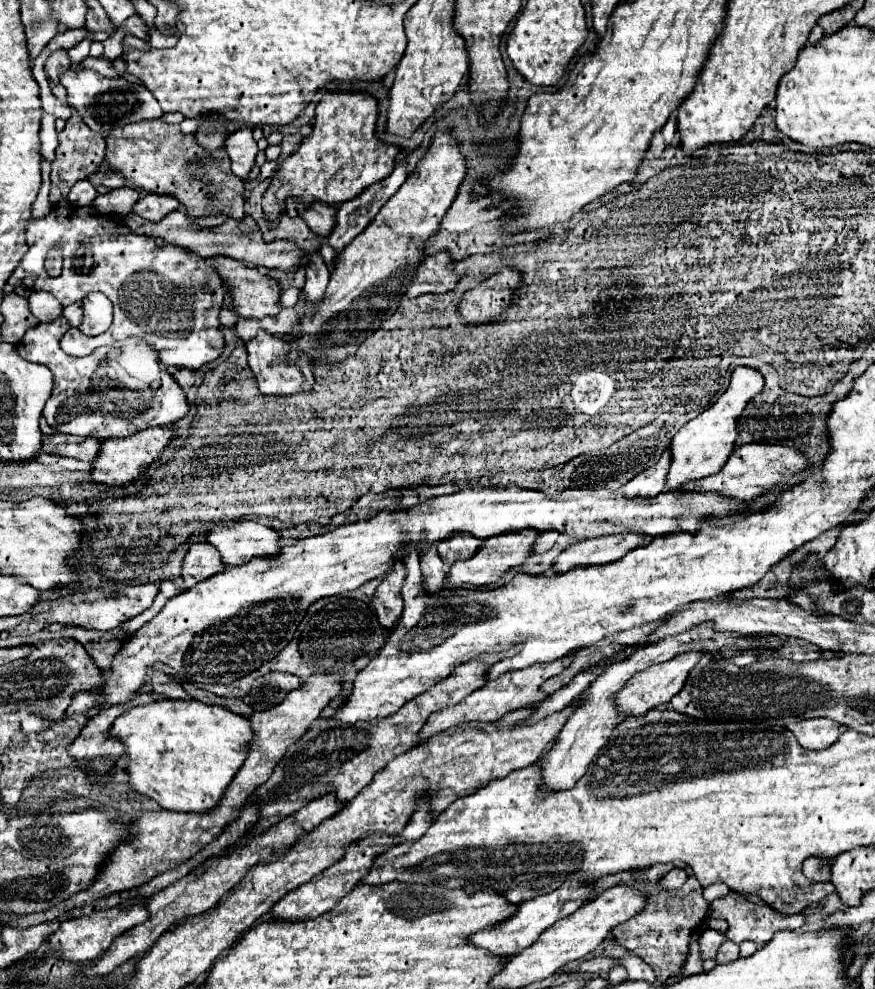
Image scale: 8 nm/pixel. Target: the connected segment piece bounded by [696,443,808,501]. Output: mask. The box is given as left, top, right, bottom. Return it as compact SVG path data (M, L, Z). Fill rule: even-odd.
M748 443L734 449L722 471L710 475L708 479L696 479L696 493L716 493L740 501L750 501L762 495L774 485L784 485L786 475L800 471L808 465L808 459L796 447L786 447L780 443Z

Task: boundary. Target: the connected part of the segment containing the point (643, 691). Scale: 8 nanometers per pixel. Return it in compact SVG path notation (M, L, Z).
M688 651L684 655L676 655L676 659L670 659L668 663L656 663L654 667L648 667L640 673L636 673L618 693L616 693L616 705L618 711L626 713L626 715L644 715L646 711L668 703L678 691L680 687L684 687L688 673L692 671L692 667L702 659L700 651Z

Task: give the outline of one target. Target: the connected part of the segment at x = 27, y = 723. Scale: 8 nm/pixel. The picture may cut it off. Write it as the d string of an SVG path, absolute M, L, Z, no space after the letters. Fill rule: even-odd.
M28 715L22 721L22 731L24 733L40 733L40 731L46 731L48 727L52 727L52 721L44 719L44 717L38 717L38 715Z

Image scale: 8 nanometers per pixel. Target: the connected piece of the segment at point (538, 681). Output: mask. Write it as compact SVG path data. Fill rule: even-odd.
M556 659L552 663L538 663L538 665L532 665L532 667L526 667L526 669L520 669L520 671L508 671L504 675L500 675L500 679L476 689L472 695L468 695L464 701L460 701L460 705L452 705L452 707L446 707L446 709L440 709L436 713L432 713L426 721L426 725L422 727L422 731L418 733L420 741L426 741L428 737L440 733L440 731L446 731L450 727L458 727L462 723L470 723L470 721L498 721L504 713L510 713L514 709L522 709L530 703L538 703L538 701L544 701L546 699L546 693L540 691L540 685L550 679L552 675L558 675L564 667L568 665L568 659Z

